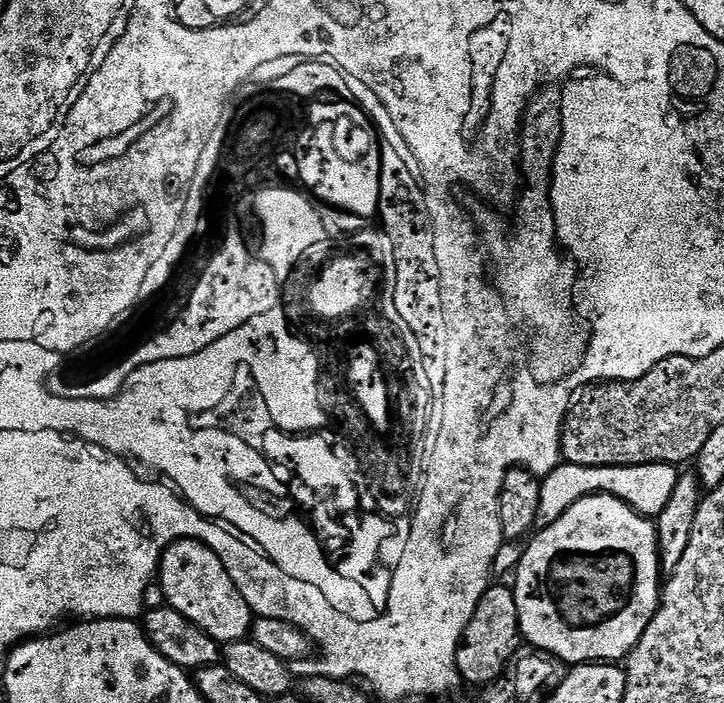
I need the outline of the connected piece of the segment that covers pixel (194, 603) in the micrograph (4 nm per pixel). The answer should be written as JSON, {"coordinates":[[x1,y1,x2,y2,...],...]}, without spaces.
{"coordinates":[[176,540,164,551,158,569,158,583,167,607,178,610,178,614,194,622,221,645,243,640,251,633,254,619,251,606,246,598,242,598,238,586,234,586,218,554,199,540]]}

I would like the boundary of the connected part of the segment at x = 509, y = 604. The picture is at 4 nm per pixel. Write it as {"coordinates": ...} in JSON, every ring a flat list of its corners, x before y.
{"coordinates":[[504,582,496,583,493,583,482,594,482,598,474,610,474,618,470,618,456,651,456,668,460,671,461,681,465,685,487,686,493,684,521,651,522,637,515,591,509,585,507,588,502,584]]}

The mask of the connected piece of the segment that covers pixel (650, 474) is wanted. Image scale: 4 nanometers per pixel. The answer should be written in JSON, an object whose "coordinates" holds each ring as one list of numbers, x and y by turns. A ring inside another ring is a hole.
{"coordinates":[[567,462,541,479,537,529,548,528,583,497,610,495,627,502,641,516,655,518,665,508,677,485,679,471,675,465,650,463,638,467,582,467]]}

